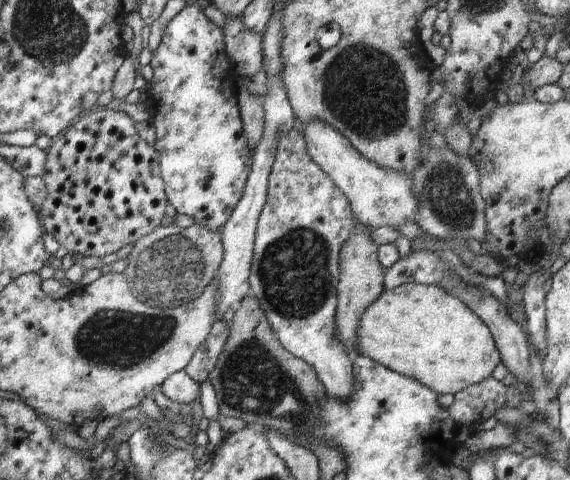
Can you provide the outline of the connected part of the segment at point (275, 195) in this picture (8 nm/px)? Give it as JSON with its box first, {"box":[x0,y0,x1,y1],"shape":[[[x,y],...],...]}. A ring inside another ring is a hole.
{"box":[249,129,356,401],"shape":[[[290,129],[278,139],[270,178],[267,199],[260,213],[252,266],[249,272],[250,293],[260,303],[273,333],[280,344],[294,356],[307,362],[316,371],[324,385],[325,394],[339,401],[351,397],[353,389],[353,357],[337,339],[335,314],[339,275],[339,254],[343,242],[355,231],[356,218],[346,195],[308,154],[303,134]]]}

